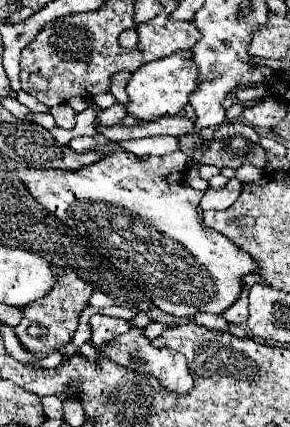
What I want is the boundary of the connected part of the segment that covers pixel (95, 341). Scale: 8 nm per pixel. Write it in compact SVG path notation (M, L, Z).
M92 315L90 319L92 325L92 345L98 347L106 347L110 341L114 341L118 335L126 333L128 321L126 319L114 319L114 317L104 317L104 315Z

